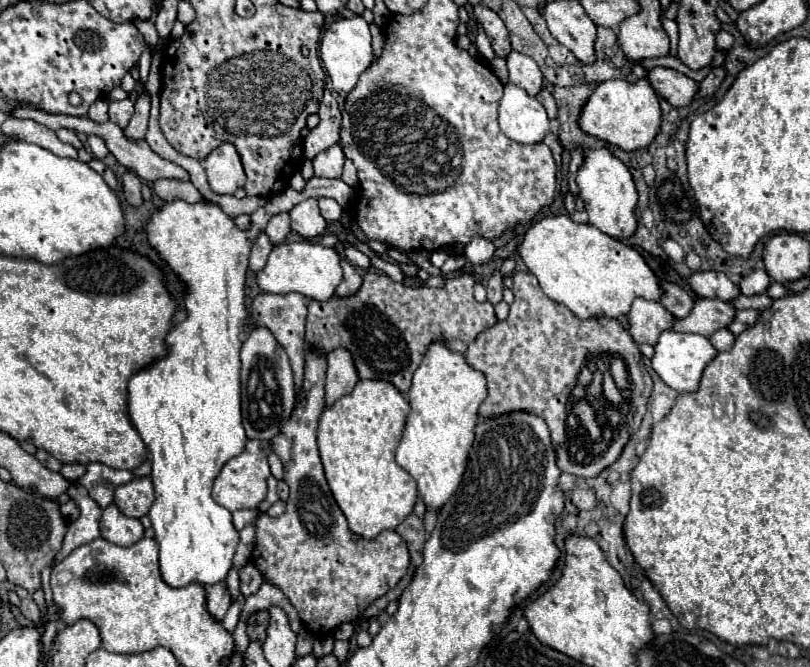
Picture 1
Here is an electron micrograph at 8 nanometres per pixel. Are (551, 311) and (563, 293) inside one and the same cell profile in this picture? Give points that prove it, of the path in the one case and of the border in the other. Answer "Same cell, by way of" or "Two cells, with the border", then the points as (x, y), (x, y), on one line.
Two cells, with the border (525, 270), (538, 278), (542, 291), (552, 301), (565, 305), (576, 317), (591, 319), (592, 317), (606, 316), (617, 319)

